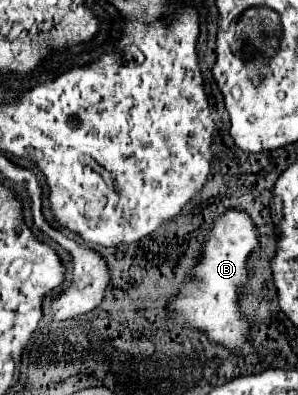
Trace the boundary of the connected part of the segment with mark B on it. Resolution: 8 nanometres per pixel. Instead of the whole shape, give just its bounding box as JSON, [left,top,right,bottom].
[171,209,259,355]

